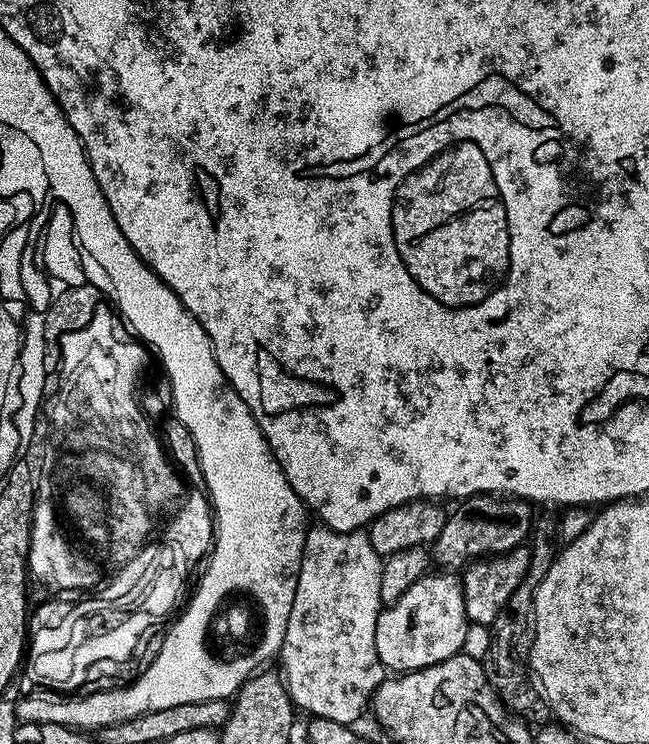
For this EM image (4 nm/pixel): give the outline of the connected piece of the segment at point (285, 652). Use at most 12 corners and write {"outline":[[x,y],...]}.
{"outline":[[309,527],[278,653],[293,705],[339,724],[386,679],[383,559]]}

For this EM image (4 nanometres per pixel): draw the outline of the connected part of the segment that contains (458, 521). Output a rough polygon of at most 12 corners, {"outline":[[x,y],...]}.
{"outline":[[470,496],[430,548],[444,570],[521,547],[534,532],[526,500]]}

